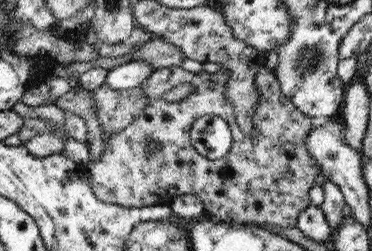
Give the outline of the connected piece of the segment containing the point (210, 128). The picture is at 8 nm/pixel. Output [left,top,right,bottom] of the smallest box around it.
[189,115,233,160]

